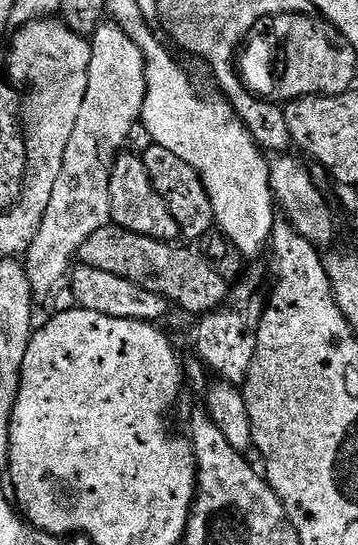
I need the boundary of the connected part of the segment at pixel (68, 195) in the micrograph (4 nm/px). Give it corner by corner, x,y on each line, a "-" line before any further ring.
106,20
94,31
90,51
92,60
88,64
88,92
84,92
80,117
77,118
76,128
68,140
68,149
64,151
64,168
60,168
60,180
56,180
52,201
48,203
48,212
44,212
44,220
24,255
26,275
35,295
38,296
53,295
63,285
71,269
70,261
72,263
75,261
78,249
84,244
84,240
88,240
92,232
104,228
111,221
108,184
112,180
114,161
123,153
125,146
122,145
129,140
134,126
136,130
139,125
144,108
146,61
133,40
115,22

